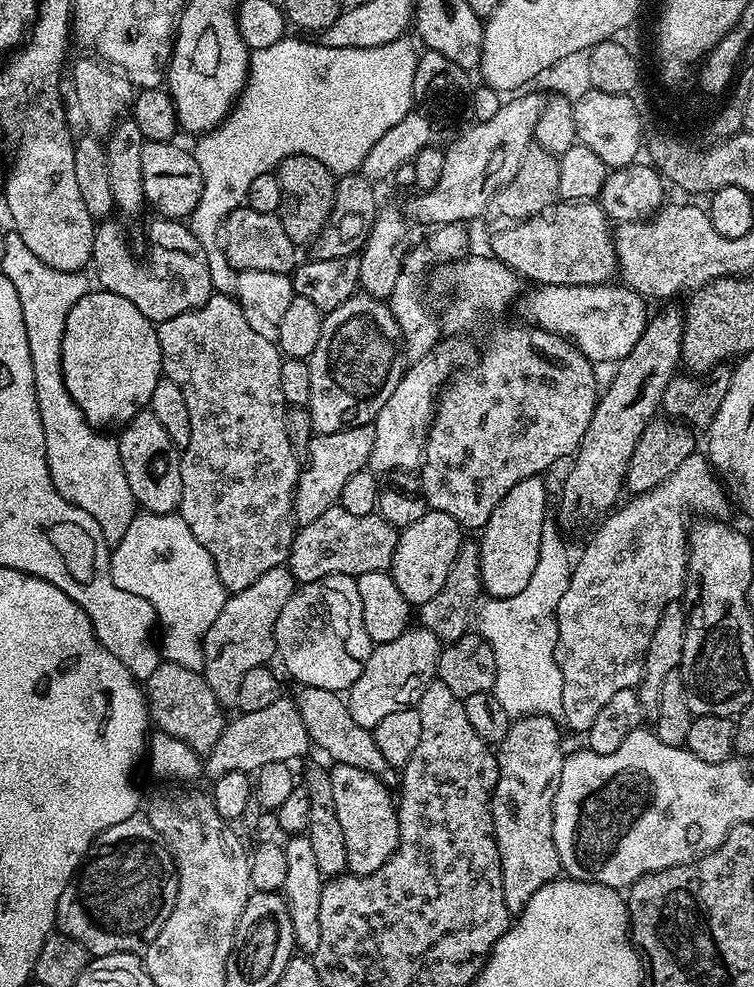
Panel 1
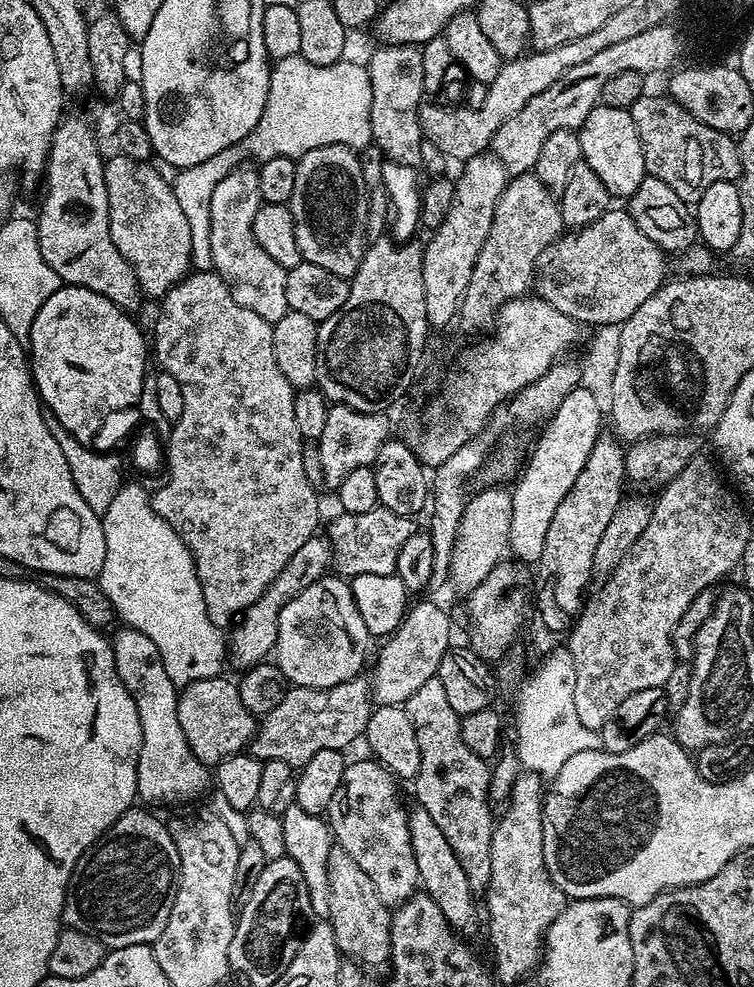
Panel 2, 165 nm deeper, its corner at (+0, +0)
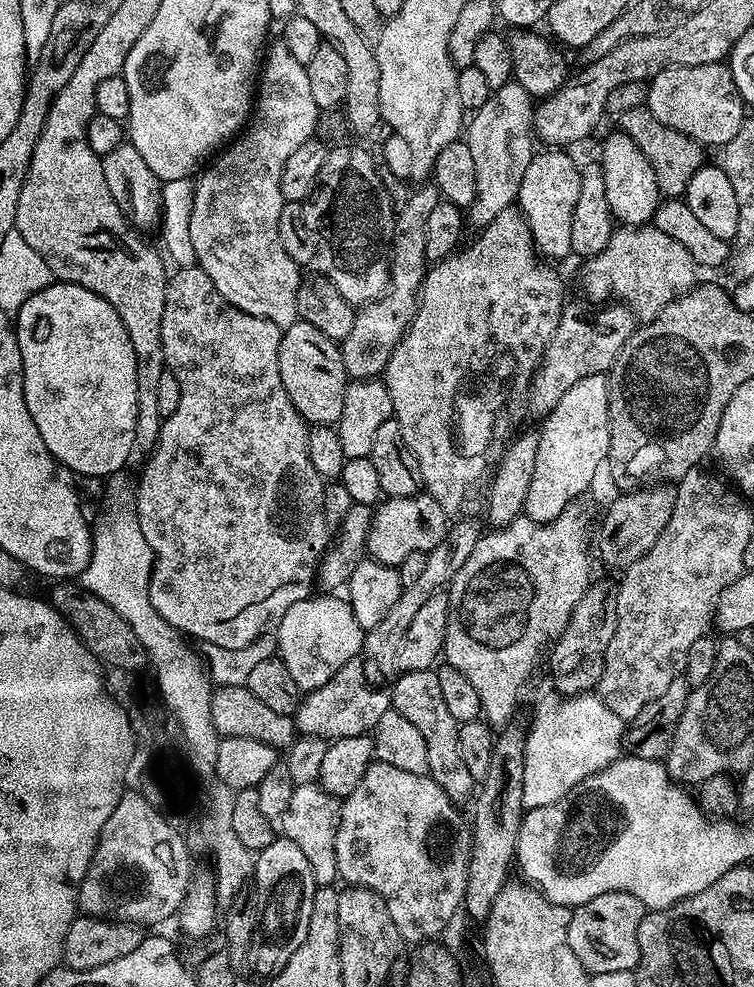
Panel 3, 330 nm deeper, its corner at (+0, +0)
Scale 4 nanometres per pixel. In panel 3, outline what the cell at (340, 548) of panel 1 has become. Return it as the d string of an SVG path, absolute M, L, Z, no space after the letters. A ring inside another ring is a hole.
M423 490L412 496L390 496L381 499L372 513L367 555L386 566L396 568L406 562L409 554L432 552L434 546L444 540L449 527L450 518L442 510L442 506L438 506L438 502L434 502L434 498Z

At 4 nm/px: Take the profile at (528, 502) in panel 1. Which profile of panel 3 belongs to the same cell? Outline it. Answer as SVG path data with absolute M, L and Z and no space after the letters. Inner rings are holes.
M590 374L582 382L574 382L562 394L558 406L543 417L544 428L539 429L538 459L534 461L534 478L526 490L523 515L545 524L566 505L573 503L592 484L596 471L608 459L610 450L610 422L608 421L608 378L605 374Z

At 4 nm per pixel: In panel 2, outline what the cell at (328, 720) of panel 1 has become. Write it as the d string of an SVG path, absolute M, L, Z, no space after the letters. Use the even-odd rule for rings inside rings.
M413 803L408 808L408 829L410 846L414 850L414 862L418 862L418 874L423 891L430 898L434 898L434 902L438 902L438 910L442 910L446 922L456 931L457 936L469 938L468 936L474 935L479 928L481 931L482 912L470 886L470 878L466 870L462 870L458 854L450 846L450 842L446 842L446 834L442 834L433 809Z

